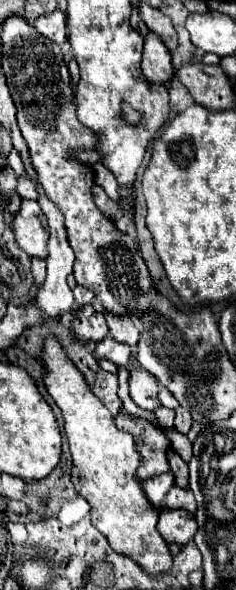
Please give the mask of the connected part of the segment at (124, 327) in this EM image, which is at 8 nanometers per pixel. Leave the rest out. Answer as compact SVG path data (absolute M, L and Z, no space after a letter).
M103 311L107 317L107 325L109 325L109 337L113 339L121 339L121 343L129 343L129 347L133 347L133 355L131 355L131 363L127 365L127 369L139 365L135 361L137 355L137 339L139 339L139 327L135 323L133 317L129 315L113 315L109 311Z

